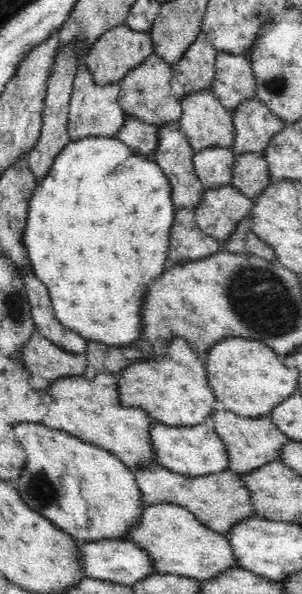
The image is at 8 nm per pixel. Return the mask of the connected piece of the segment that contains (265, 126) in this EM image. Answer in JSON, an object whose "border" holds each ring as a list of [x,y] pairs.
{"border":[[[260,98],[241,101],[233,109],[232,118],[235,136],[231,150],[237,156],[250,152],[262,154],[271,137],[286,124]]]}

